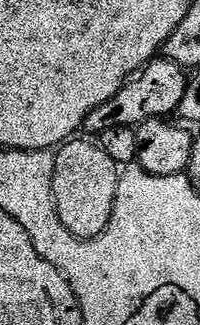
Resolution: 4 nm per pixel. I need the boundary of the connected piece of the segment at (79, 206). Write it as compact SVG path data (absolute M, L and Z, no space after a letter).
M79 140L66 142L55 153L53 199L63 226L75 237L90 241L105 231L113 215L121 169L113 159L109 159L109 155L105 155L102 144Z

